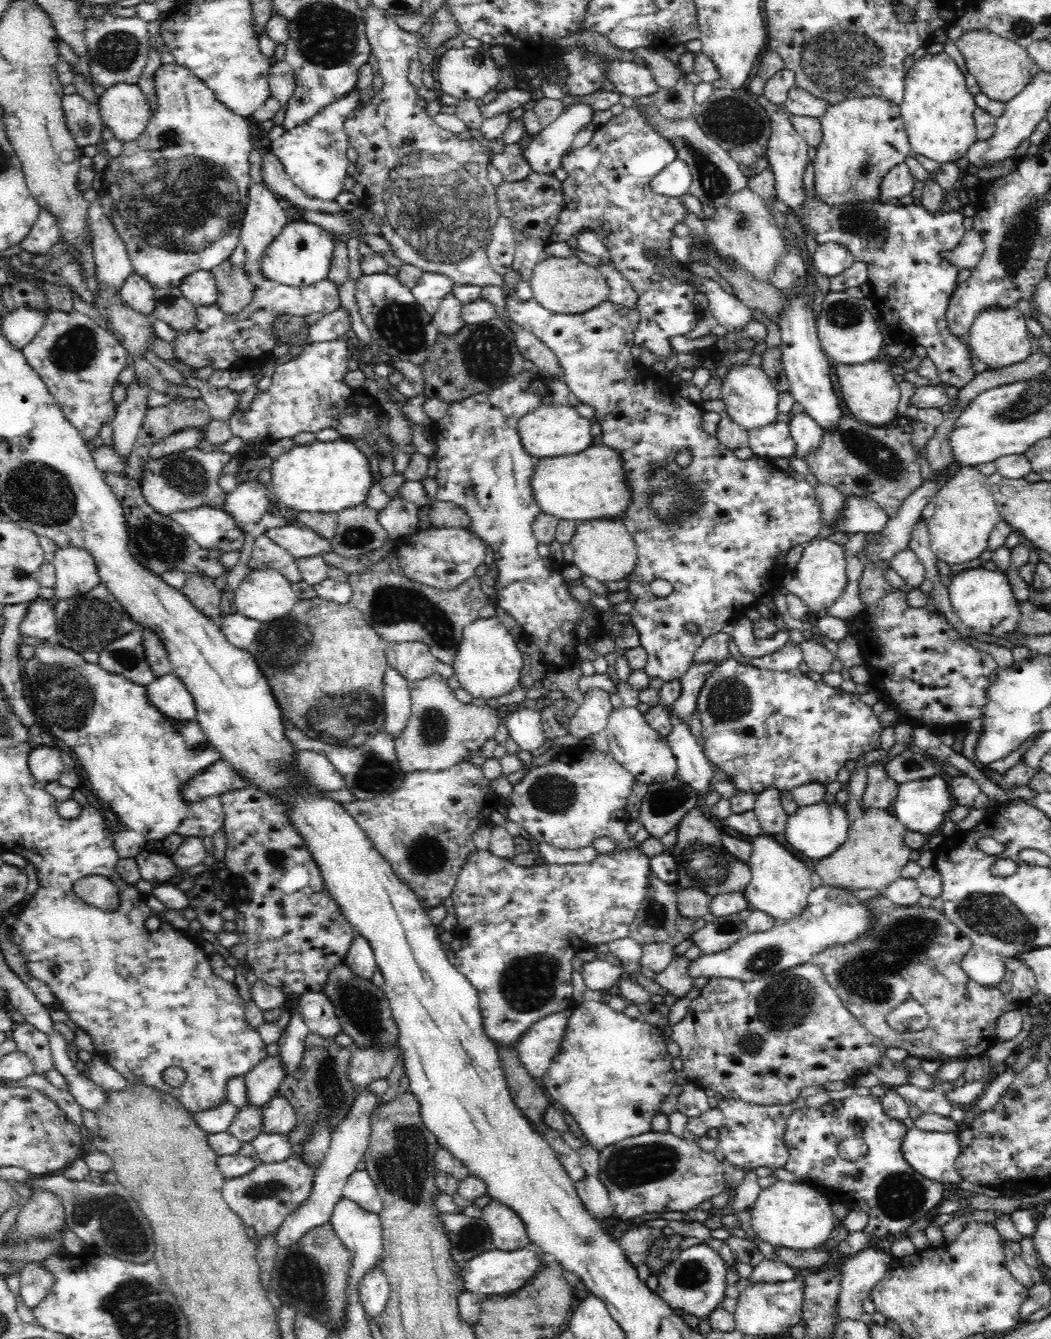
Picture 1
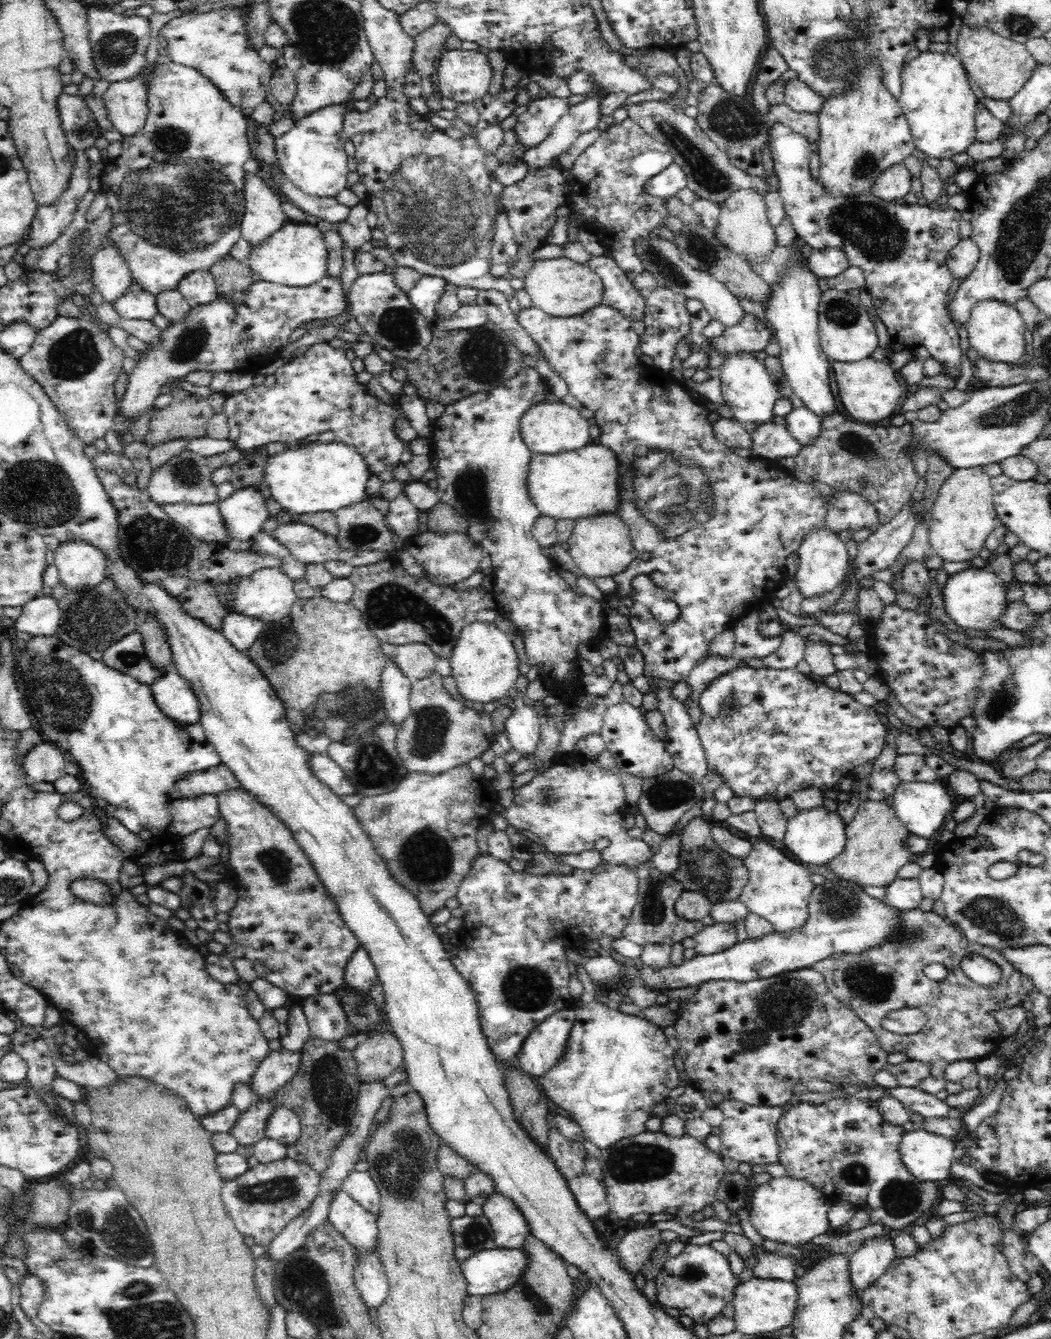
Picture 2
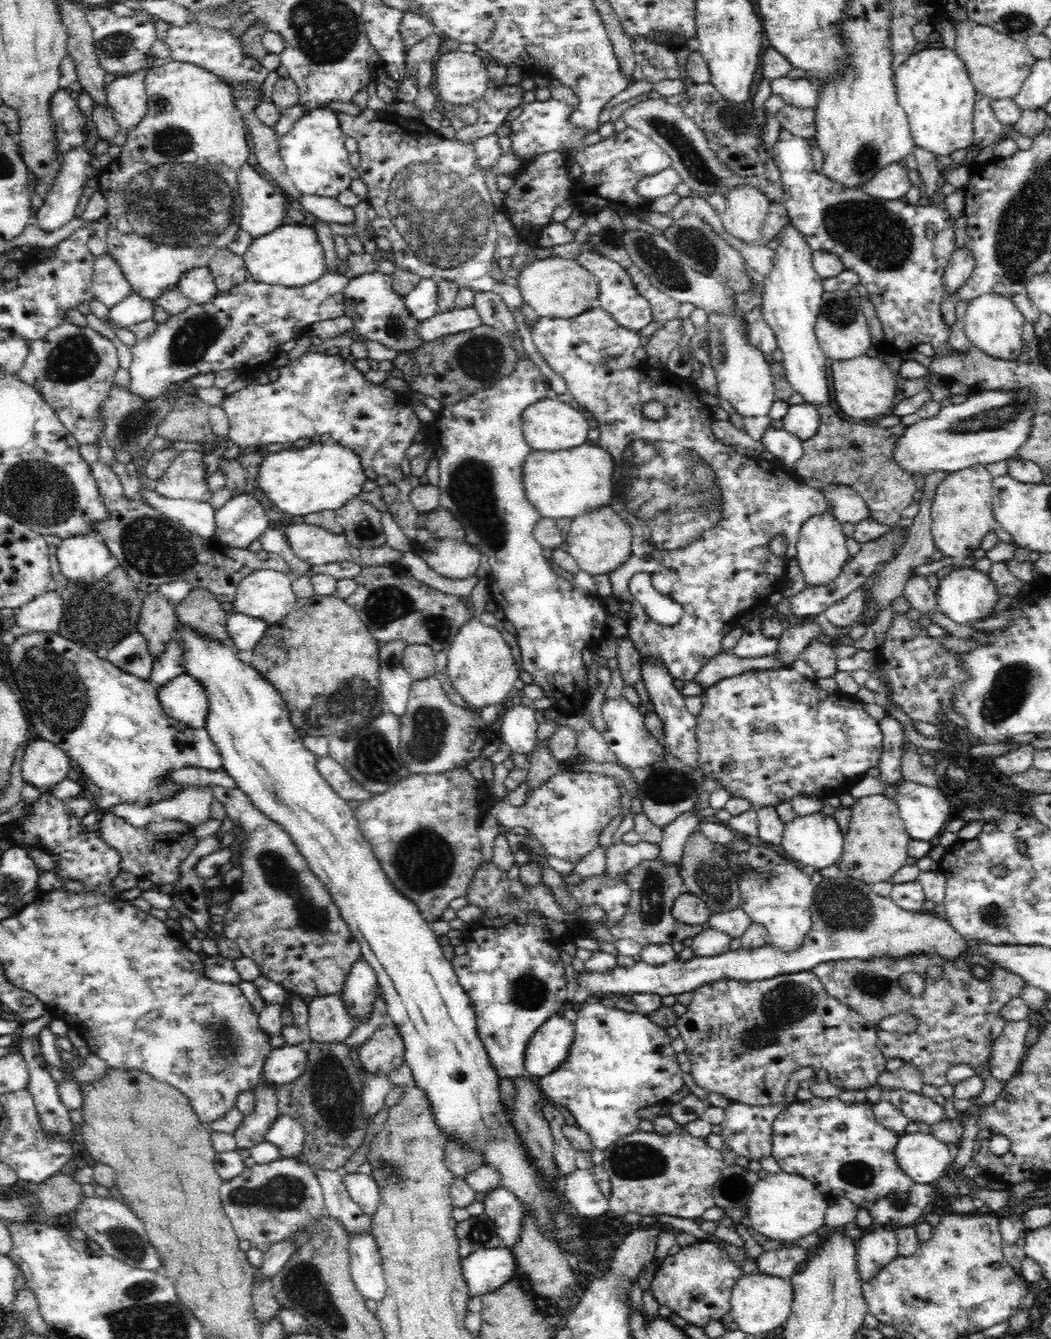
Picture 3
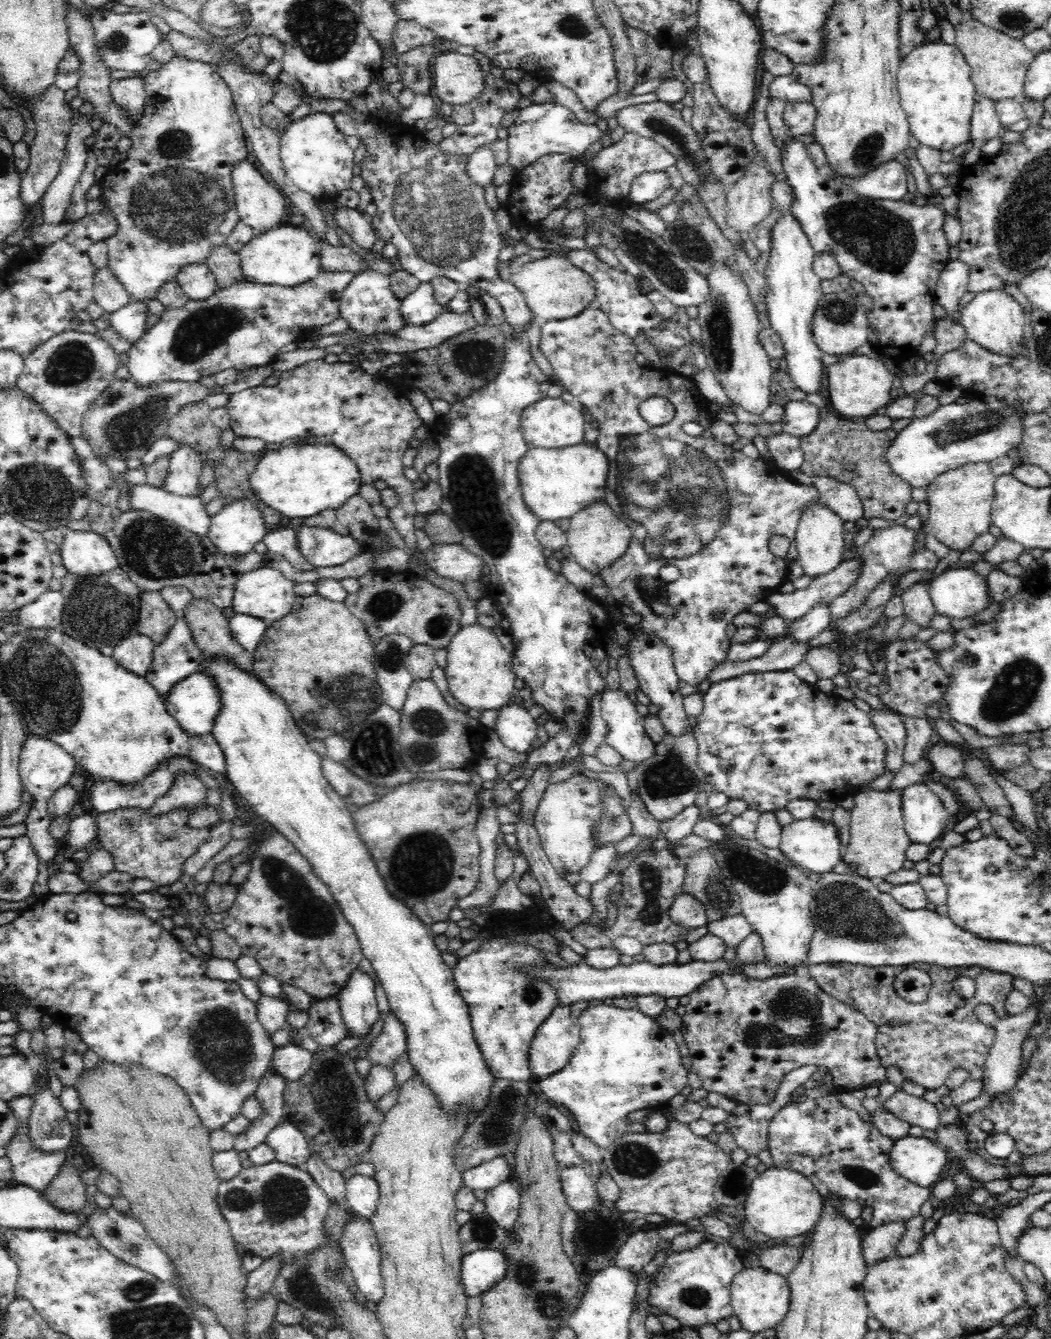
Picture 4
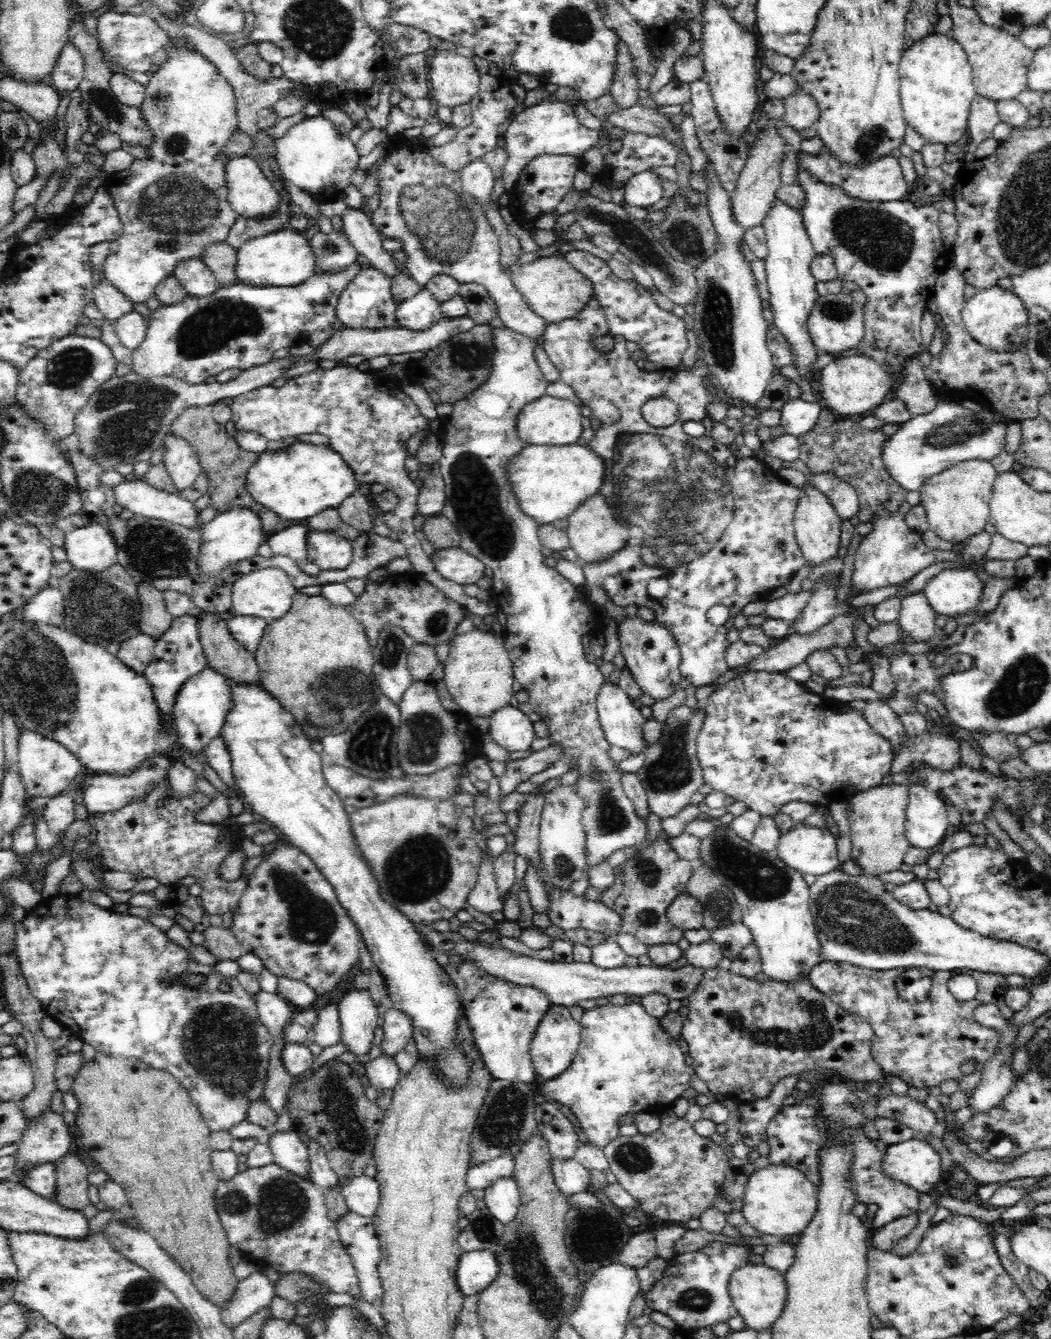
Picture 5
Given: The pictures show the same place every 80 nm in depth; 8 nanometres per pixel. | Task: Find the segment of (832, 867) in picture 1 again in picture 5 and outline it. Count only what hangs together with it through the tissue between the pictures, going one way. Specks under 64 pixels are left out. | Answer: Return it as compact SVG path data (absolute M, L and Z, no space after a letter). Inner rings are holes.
M888 780L881 786L857 793L848 801L852 805L849 816L852 861L862 869L862 875L877 878L879 874L900 870L904 863L904 856L911 848L905 835L908 785Z

